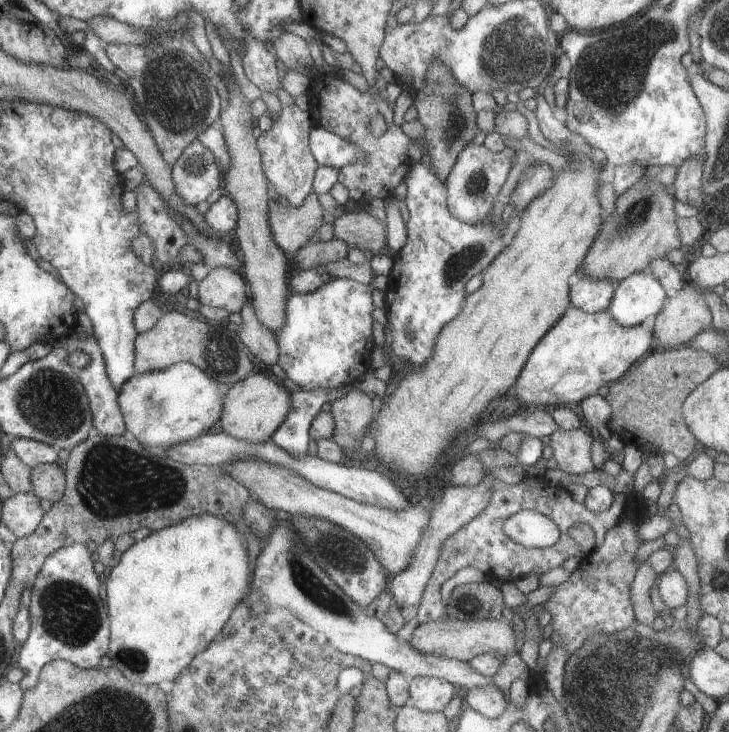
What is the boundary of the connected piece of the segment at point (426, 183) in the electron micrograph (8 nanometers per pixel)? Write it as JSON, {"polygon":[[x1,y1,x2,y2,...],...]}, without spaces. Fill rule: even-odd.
{"polygon":[[425,159,412,164,403,181,408,187,404,202,408,207,410,220,407,224,406,242,397,253,392,270,387,276,389,282,385,290,385,310,388,325,392,328,391,347,394,354,408,360,416,368,425,365,425,362,432,358,441,330,460,314,463,307,462,300,464,300,464,288,462,286,466,286,466,282,473,276,484,272,510,241,502,239,501,223,494,223,491,218,482,219,477,224,463,223,456,218,448,207,449,194,445,180,443,181,432,170],[406,328,410,330,410,334,411,332,414,334,412,340,406,336,404,331]]}

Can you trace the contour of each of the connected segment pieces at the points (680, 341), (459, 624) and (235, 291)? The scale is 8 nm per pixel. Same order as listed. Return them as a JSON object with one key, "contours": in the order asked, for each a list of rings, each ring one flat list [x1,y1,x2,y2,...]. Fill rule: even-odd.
{"contours":[[[685,281,684,286,667,299,665,307,656,315,653,329,654,349,672,351,678,347,688,347,694,337,710,329,712,324,712,311,709,309,703,290]],[[447,617,439,621,419,624,413,632,412,646,427,655,443,656,462,662,470,662,474,657,484,653,492,653,505,658,516,654,516,636,514,629,503,619,480,619,463,621]],[[214,267,199,282,199,302,202,305,241,312,246,302,246,284,230,267]]]}

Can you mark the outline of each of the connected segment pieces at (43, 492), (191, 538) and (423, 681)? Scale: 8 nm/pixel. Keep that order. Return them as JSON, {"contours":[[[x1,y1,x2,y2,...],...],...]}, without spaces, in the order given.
{"contours":[[[57,463,38,465,31,471,31,484,32,494,55,503,63,497,65,491,65,471]],[[202,513,193,517,188,517,185,521,166,527,165,529,151,532,140,541,136,541,122,556,116,560,118,564,112,568,110,576,106,578,106,606,109,606,110,622,113,624,111,631,110,660,112,667,122,671,133,683,139,685,158,685,162,680,174,681,182,672,195,660,197,654,204,653,216,640,216,636,223,632,229,618,234,613,235,607,242,600,248,598,252,584,253,566,249,559,246,547,240,538,240,533,236,527,218,515]],[[414,677,409,682,411,705,427,713,440,713,454,698,454,685,438,677]]]}

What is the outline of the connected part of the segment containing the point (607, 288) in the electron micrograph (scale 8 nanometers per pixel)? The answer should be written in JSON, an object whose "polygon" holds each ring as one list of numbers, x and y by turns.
{"polygon":[[574,278,572,282,572,306,587,313,608,310,616,285,608,279,593,281,589,278]]}

